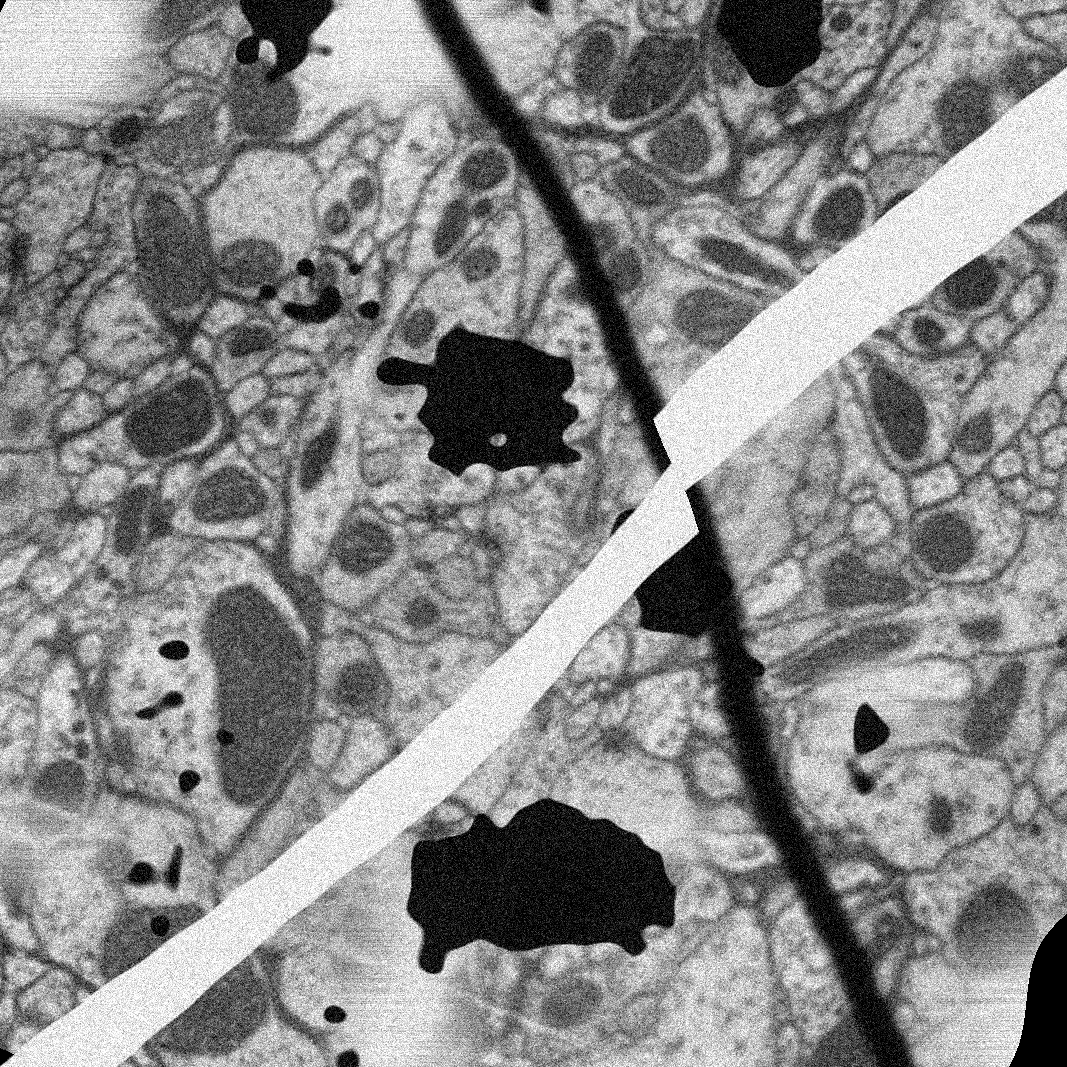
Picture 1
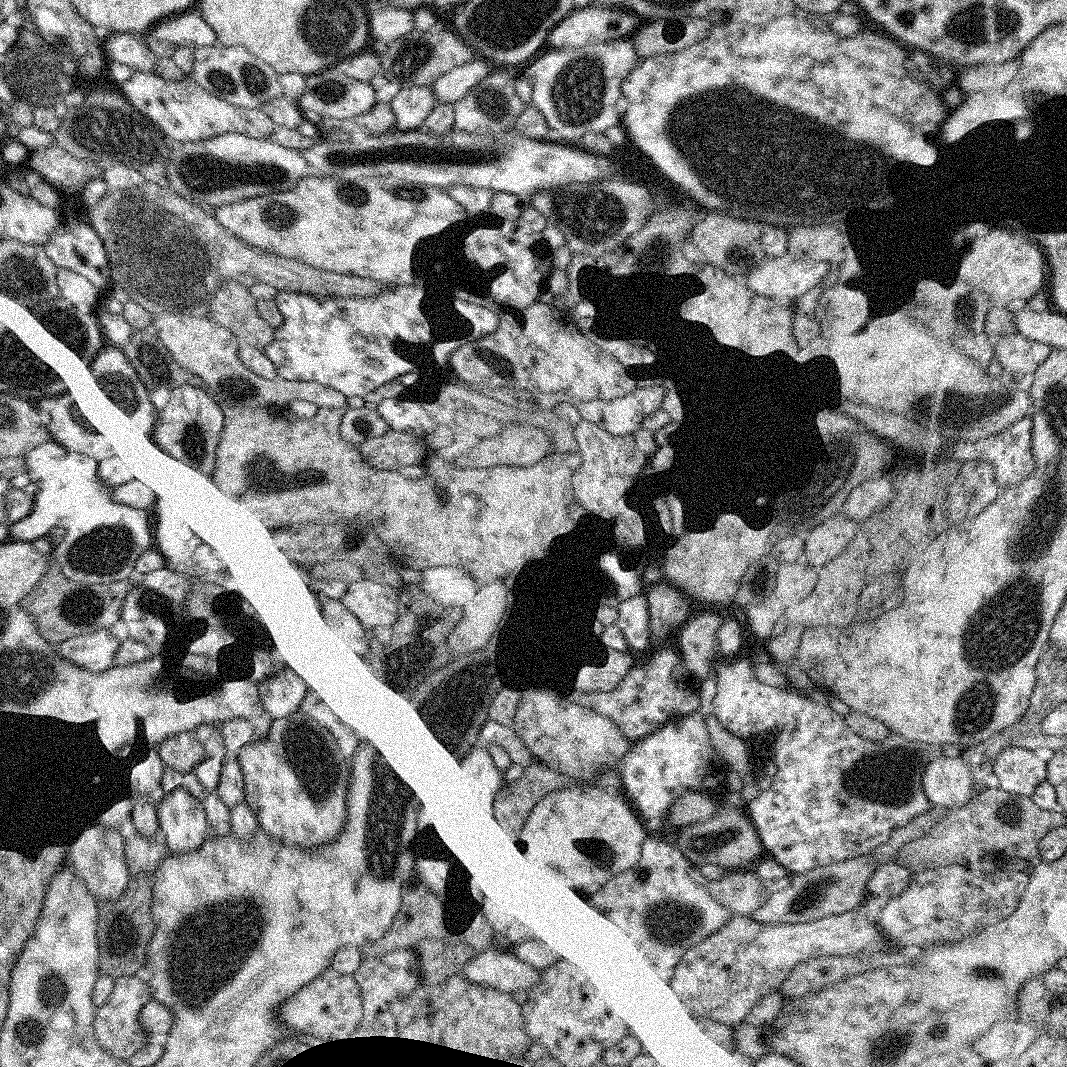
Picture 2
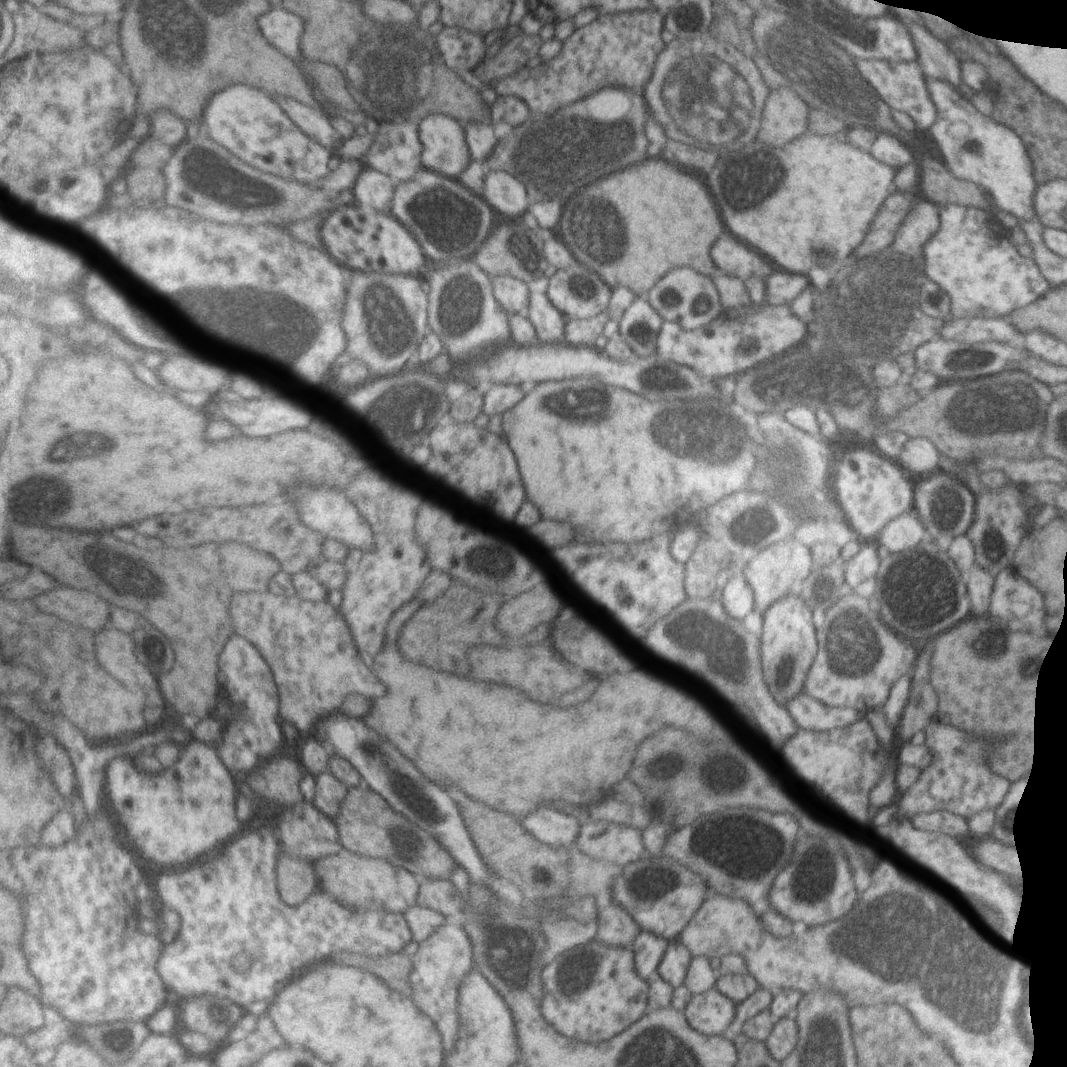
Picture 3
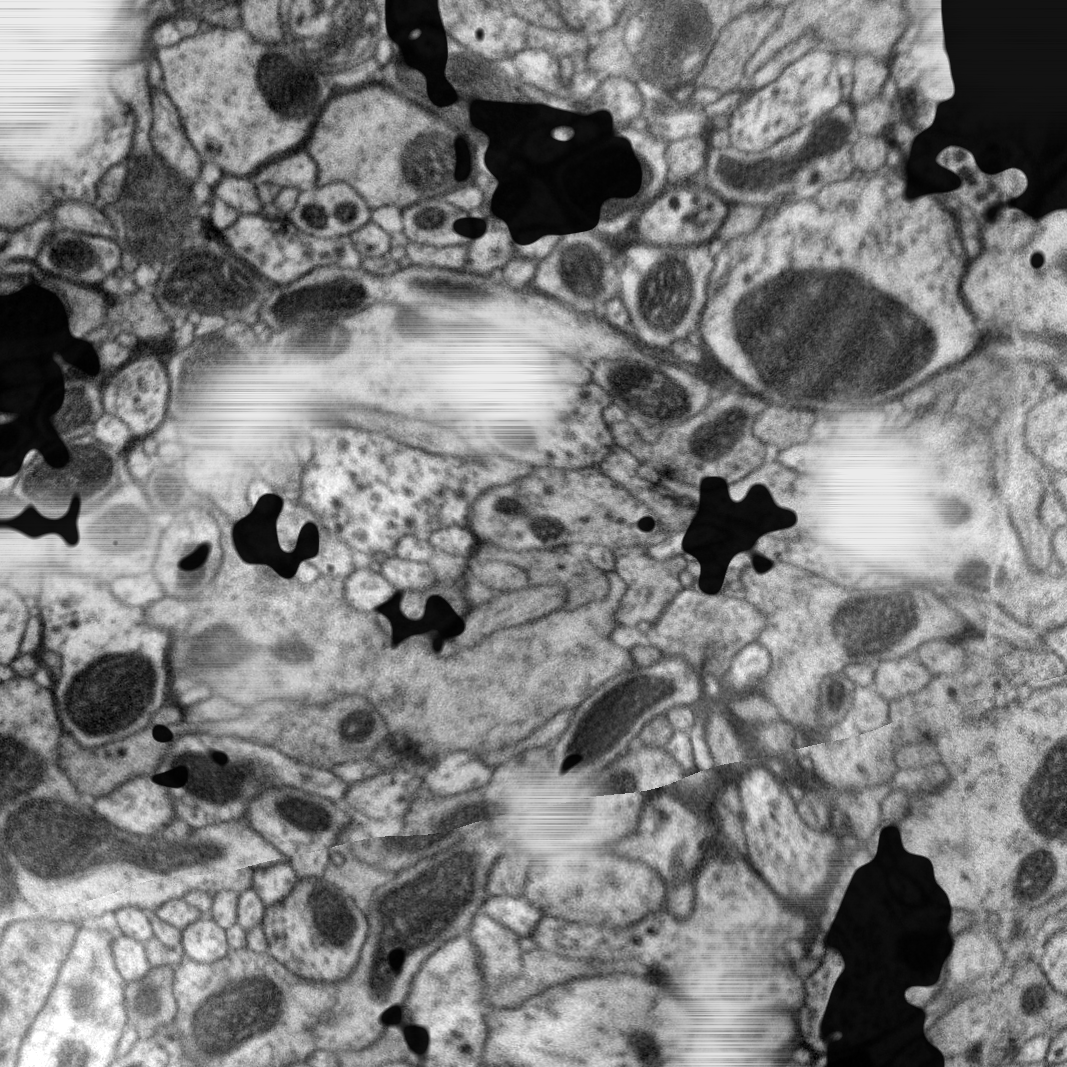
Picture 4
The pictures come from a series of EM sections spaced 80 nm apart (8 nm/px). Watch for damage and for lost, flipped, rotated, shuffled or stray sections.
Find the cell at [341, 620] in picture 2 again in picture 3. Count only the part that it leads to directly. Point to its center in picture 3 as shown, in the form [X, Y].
[614, 927]

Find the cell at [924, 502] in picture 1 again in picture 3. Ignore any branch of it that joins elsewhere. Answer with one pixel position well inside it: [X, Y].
[649, 951]

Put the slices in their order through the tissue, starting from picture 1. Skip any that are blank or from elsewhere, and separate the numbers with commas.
1, 2, 4, 3

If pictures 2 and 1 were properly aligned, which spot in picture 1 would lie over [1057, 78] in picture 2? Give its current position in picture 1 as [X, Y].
[86, 892]

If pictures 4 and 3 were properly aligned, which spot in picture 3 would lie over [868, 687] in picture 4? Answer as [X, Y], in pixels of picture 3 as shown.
[122, 633]

